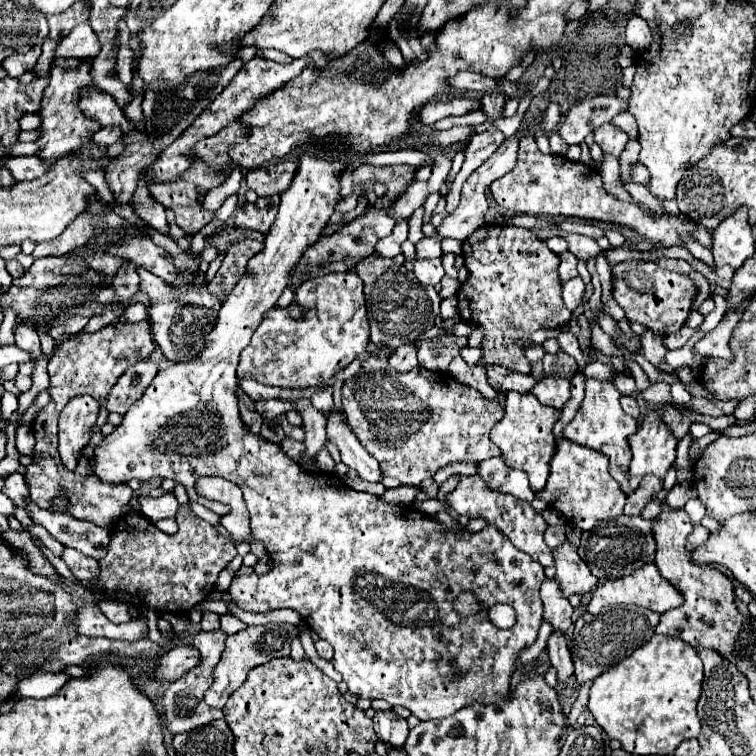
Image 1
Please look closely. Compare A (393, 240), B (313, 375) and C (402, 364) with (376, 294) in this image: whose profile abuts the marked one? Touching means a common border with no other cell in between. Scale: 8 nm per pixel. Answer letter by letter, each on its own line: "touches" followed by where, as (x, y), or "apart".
A: touches (381, 255)
B: touches (365, 305)
C: touches (403, 344)

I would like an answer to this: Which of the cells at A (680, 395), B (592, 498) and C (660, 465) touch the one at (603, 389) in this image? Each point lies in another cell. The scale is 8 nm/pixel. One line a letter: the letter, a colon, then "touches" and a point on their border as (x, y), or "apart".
A: apart
B: touches (605, 456)
C: touches (631, 456)

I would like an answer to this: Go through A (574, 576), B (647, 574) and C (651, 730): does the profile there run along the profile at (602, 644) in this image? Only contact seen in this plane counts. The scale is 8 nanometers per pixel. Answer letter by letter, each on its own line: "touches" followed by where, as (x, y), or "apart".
A: apart
B: touches (624, 604)
C: touches (624, 658)

